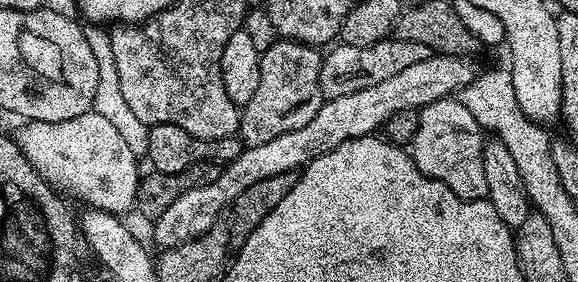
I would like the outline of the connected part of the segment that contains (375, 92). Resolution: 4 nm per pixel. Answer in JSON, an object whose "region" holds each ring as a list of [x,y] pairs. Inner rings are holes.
{"region":[[[431,54],[429,59],[405,67],[398,75],[375,83],[350,95],[324,100],[317,114],[305,123],[305,127],[277,135],[267,143],[246,146],[237,159],[223,165],[221,175],[199,189],[194,188],[181,195],[162,215],[154,220],[153,235],[160,248],[183,245],[205,234],[214,226],[221,209],[226,210],[234,200],[255,183],[279,174],[306,168],[313,159],[327,154],[349,139],[374,134],[382,128],[390,115],[397,111],[418,110],[439,98],[456,94],[477,76],[477,69],[468,58]]]}

